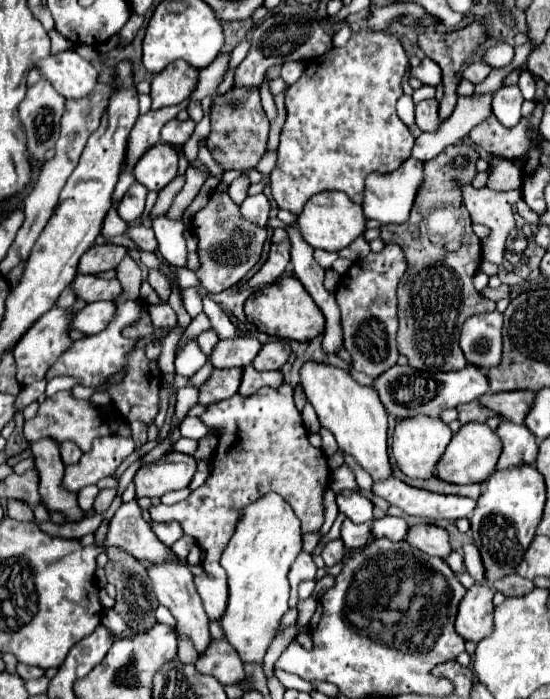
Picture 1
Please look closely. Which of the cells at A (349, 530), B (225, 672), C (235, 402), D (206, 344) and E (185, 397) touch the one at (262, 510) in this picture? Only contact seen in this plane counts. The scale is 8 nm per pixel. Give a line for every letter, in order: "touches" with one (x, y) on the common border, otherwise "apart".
A: apart
B: touches (234, 649)
C: touches (235, 529)
D: apart
E: apart

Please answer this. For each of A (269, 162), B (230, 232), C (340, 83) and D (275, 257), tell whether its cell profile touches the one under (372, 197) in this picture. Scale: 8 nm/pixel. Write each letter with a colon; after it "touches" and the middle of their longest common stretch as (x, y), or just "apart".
A: apart
B: apart
C: touches (380, 173)
D: apart

